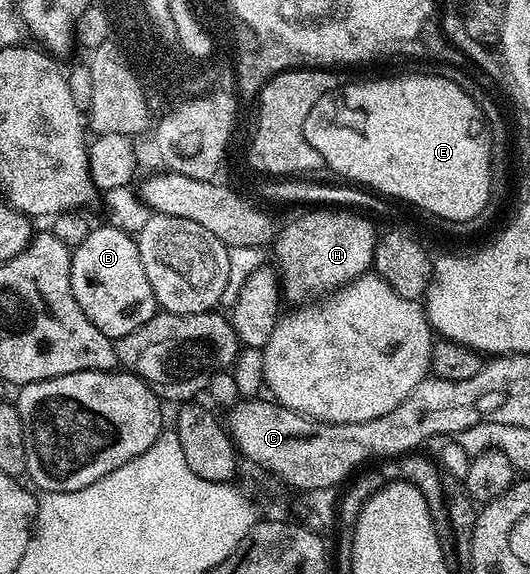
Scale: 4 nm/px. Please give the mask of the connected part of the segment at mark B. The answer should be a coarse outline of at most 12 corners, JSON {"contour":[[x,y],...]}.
{"contour":[[96,226],[71,292],[113,341],[157,313],[138,242]]}

